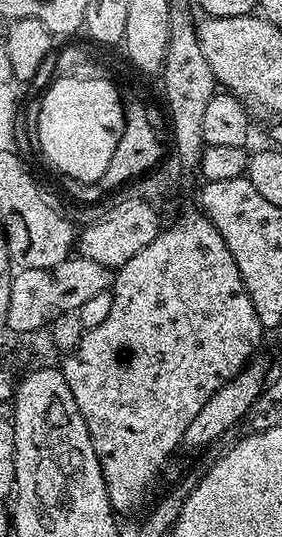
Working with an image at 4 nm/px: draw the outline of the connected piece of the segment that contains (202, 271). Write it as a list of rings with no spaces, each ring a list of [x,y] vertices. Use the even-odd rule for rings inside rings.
[[[200,210],[189,211],[174,227],[166,226],[160,235],[147,245],[147,249],[139,249],[127,265],[116,268],[113,277],[113,304],[110,315],[103,320],[103,325],[88,328],[81,336],[79,345],[74,351],[64,356],[65,364],[60,364],[59,370],[65,374],[67,385],[71,389],[71,397],[75,397],[75,405],[79,405],[79,413],[83,413],[83,421],[87,425],[87,433],[91,437],[91,445],[95,445],[95,457],[99,457],[99,469],[103,473],[103,481],[107,489],[107,497],[111,501],[114,512],[137,511],[149,486],[157,479],[161,466],[169,459],[173,450],[181,447],[183,433],[187,433],[187,425],[195,421],[199,409],[207,405],[209,398],[222,387],[228,379],[234,379],[245,364],[254,358],[253,350],[261,339],[263,328],[255,309],[251,305],[251,297],[243,285],[243,277],[239,273],[239,265],[235,265],[235,257],[231,257],[231,249],[223,241],[215,225],[206,219]]]

